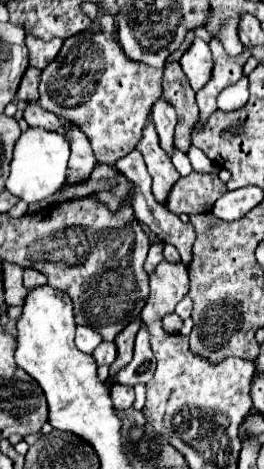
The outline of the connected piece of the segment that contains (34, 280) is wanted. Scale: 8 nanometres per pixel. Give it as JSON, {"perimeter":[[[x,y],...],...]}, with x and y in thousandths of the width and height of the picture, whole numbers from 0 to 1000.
{"perimeter":[[[91,571],[91,610],[98,614],[129,614],[129,610],[159,610],[159,606],[182,606],[182,593],[167,584]]]}

